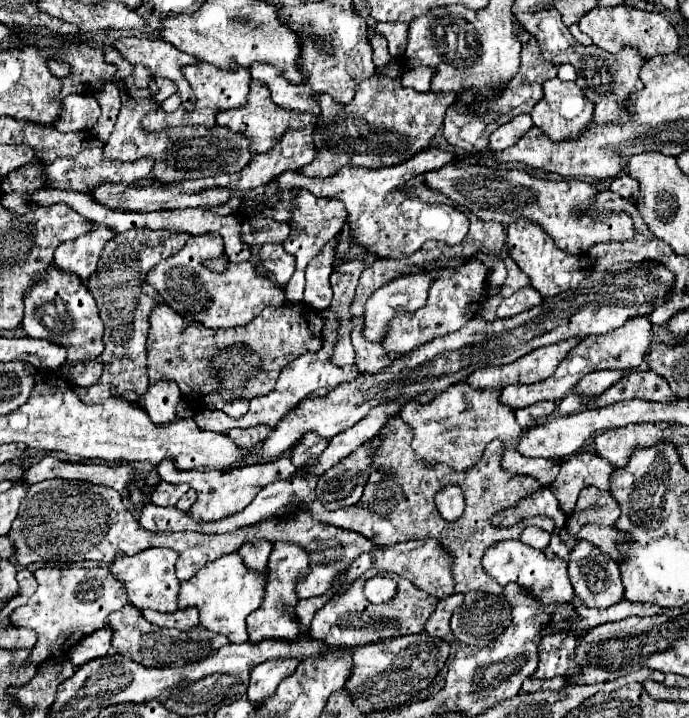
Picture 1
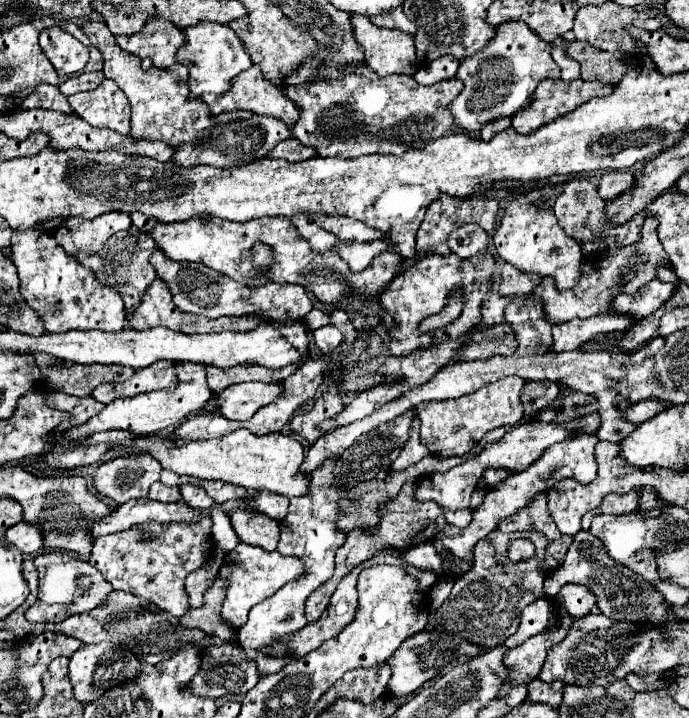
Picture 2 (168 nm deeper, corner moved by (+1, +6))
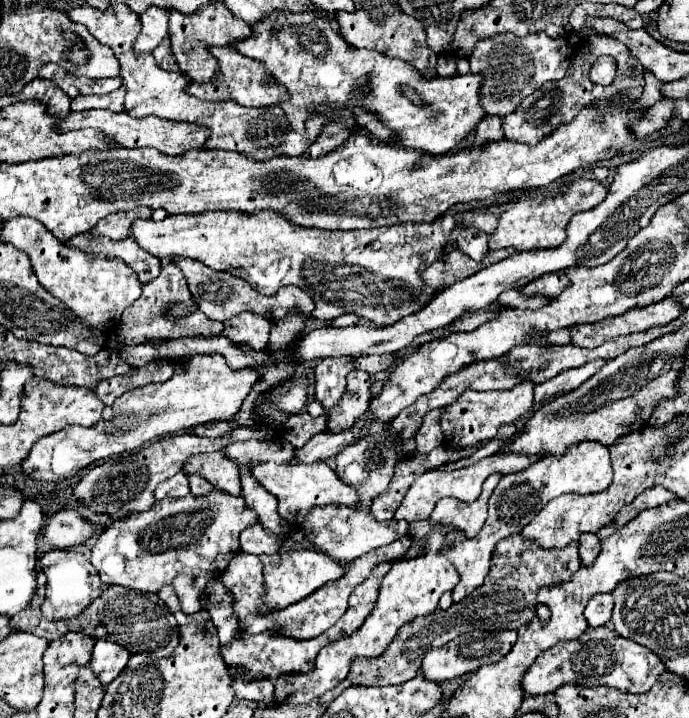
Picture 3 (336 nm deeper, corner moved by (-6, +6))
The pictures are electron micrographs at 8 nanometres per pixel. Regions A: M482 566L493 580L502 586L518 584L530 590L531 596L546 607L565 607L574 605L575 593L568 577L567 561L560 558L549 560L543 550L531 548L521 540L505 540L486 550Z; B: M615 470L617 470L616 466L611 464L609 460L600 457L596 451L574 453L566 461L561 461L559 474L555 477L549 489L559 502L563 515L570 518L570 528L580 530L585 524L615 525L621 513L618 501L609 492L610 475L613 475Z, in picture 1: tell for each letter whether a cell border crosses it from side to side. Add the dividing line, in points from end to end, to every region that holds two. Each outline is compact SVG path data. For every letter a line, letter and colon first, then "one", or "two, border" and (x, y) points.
A: one
B: two, border (608, 491), (595, 486), (588, 486), (577, 497), (574, 513), (569, 517)

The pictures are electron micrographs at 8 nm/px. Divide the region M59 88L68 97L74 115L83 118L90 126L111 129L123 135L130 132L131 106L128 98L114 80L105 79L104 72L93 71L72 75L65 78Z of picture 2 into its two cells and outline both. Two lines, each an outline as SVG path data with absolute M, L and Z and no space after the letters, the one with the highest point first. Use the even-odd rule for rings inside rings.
M102 71L83 72L81 74L65 78L62 84L59 85L59 88L65 96L69 97L76 94L76 92L95 90L95 88L101 84L103 79L105 79L105 76Z
M103 79L95 90L76 92L68 97L74 115L90 126L107 128L118 134L130 132L131 106L126 94L111 79Z

